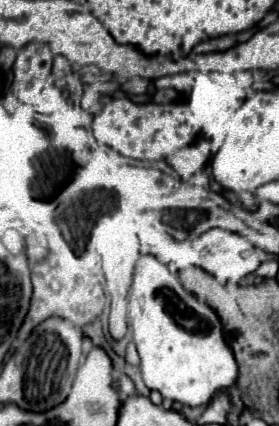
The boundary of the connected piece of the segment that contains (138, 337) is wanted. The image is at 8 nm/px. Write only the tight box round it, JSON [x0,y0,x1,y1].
[128,256,238,408]

